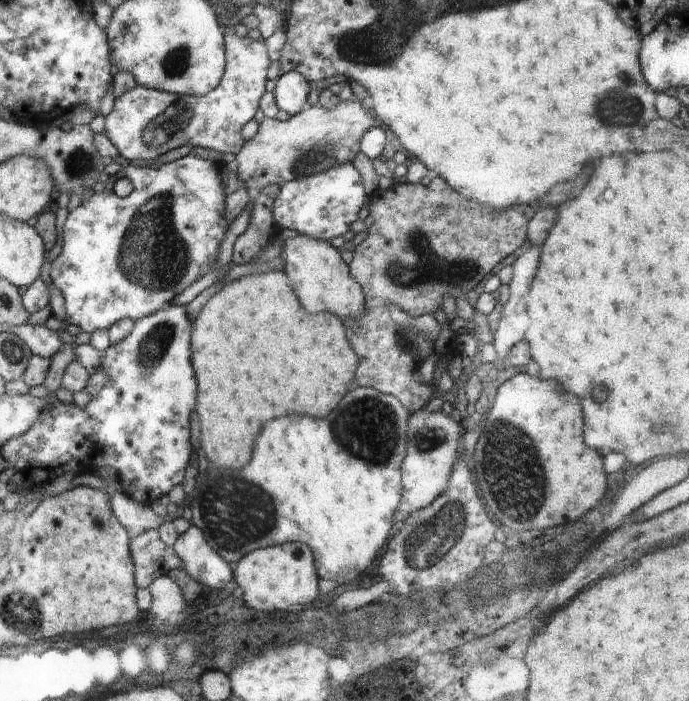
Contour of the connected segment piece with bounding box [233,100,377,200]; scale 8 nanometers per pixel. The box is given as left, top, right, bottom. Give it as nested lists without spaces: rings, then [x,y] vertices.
[[[357,100],[341,101],[332,110],[318,104],[308,106],[286,122],[265,118],[256,136],[246,140],[236,154],[233,167],[252,200],[268,184],[281,185],[298,176],[324,172],[346,162],[352,163],[355,155],[361,151],[362,136],[376,123],[374,111],[364,108]]]

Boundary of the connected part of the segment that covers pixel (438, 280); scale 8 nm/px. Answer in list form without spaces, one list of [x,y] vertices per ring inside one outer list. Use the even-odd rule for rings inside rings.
[[[436,176],[430,182],[428,186],[423,186],[421,183],[412,184],[411,182],[402,182],[402,184],[393,184],[389,188],[377,187],[374,192],[366,200],[366,205],[370,214],[370,218],[373,220],[372,226],[368,229],[368,235],[364,238],[363,242],[360,242],[355,247],[350,247],[353,251],[353,260],[350,263],[352,275],[361,284],[361,288],[364,290],[365,295],[365,306],[364,312],[361,315],[355,316],[354,318],[348,318],[346,320],[346,328],[350,328],[350,340],[354,340],[354,348],[358,348],[358,356],[362,356],[362,368],[358,368],[358,386],[372,386],[372,388],[378,388],[381,393],[392,395],[397,397],[399,401],[406,408],[409,408],[412,412],[421,409],[432,396],[434,396],[434,388],[430,386],[430,383],[424,384],[420,380],[420,360],[418,353],[411,349],[403,340],[402,333],[399,330],[399,326],[390,317],[390,311],[386,306],[386,302],[393,302],[394,306],[398,306],[402,311],[408,311],[410,315],[420,316],[425,313],[434,313],[434,310],[440,308],[440,304],[444,302],[444,296],[452,296],[456,299],[459,296],[464,296],[468,290],[472,290],[478,282],[482,282],[486,278],[488,272],[492,272],[492,268],[504,260],[504,256],[510,256],[512,252],[516,252],[522,242],[526,240],[527,230],[526,224],[529,224],[530,218],[534,215],[534,210],[526,204],[516,203],[510,207],[502,208],[502,210],[496,210],[496,208],[490,208],[484,204],[474,202],[474,200],[468,200],[464,196],[460,196],[456,190],[454,190],[448,182],[442,176]]]

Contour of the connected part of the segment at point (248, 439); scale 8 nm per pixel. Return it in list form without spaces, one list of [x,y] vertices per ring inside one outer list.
[[[279,269],[268,270],[268,274],[262,272],[255,275],[242,276],[236,280],[232,280],[217,291],[209,298],[202,307],[199,315],[194,320],[194,330],[192,330],[192,366],[196,372],[196,382],[198,382],[198,398],[196,398],[196,412],[200,416],[200,424],[202,424],[202,450],[206,452],[208,460],[216,466],[222,468],[240,468],[244,464],[250,462],[252,458],[252,446],[256,436],[260,434],[264,422],[296,412],[296,414],[310,414],[310,416],[326,416],[328,412],[332,412],[338,402],[344,398],[346,392],[354,390],[354,372],[358,366],[358,356],[352,350],[352,346],[348,344],[344,326],[340,322],[338,316],[330,314],[330,312],[318,312],[318,314],[308,314],[300,304],[298,298],[294,296],[292,288],[286,284],[286,275]]]

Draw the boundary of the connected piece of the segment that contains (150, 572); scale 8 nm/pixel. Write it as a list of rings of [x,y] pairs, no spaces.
[[[158,529],[143,532],[130,540],[130,549],[132,549],[133,563],[136,565],[136,579],[139,589],[147,589],[155,578],[162,575],[168,575],[172,569],[184,568],[182,560],[175,553],[170,545],[166,545],[158,533]]]

